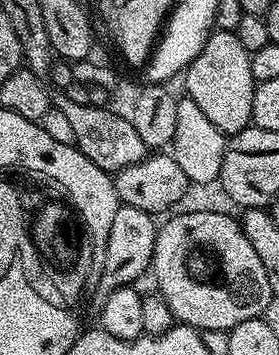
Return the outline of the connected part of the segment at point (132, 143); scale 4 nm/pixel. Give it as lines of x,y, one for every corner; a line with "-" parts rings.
62,89
50,91
50,105
62,111
69,119
70,127
73,127
75,135
74,147
104,172
116,174
127,166
136,164
149,154
149,149
139,134
135,131
132,119
117,115
110,107
96,107
91,104
83,104
70,100
69,95

